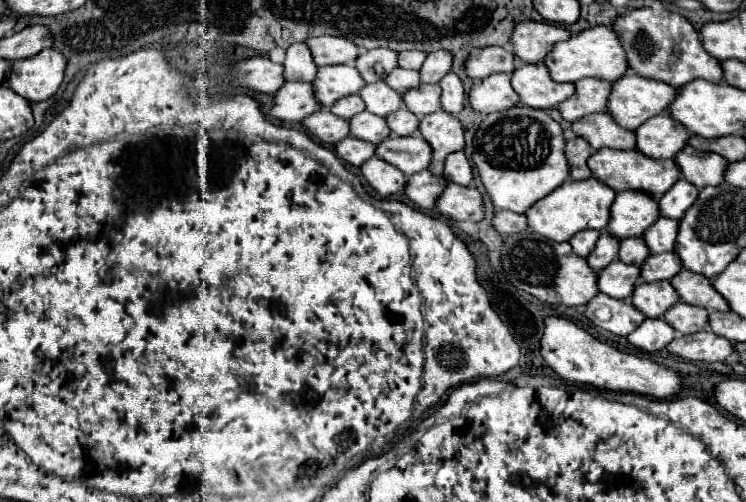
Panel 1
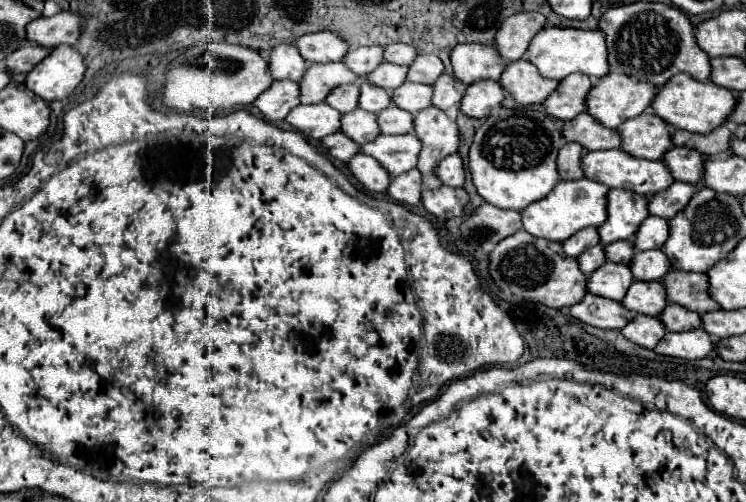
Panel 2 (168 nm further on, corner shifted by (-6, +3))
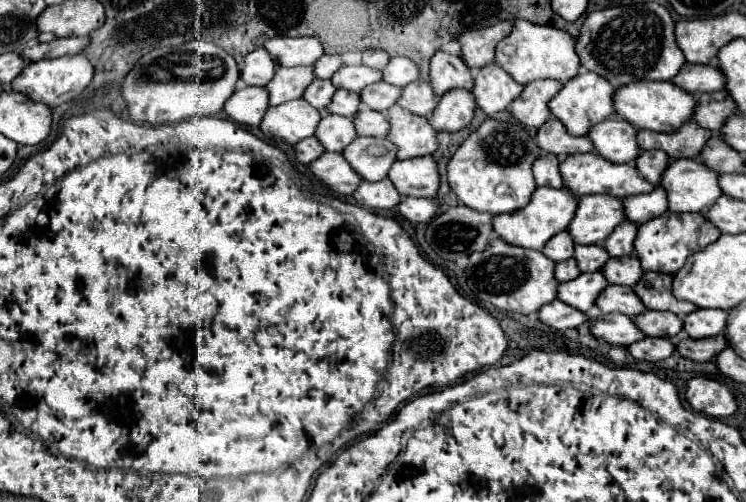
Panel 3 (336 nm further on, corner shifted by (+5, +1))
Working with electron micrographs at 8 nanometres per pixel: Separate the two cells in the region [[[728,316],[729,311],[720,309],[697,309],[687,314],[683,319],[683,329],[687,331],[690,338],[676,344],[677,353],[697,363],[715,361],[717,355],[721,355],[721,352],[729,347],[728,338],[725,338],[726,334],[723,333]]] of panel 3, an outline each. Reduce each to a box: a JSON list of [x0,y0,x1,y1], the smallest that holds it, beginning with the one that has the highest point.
[[683,309,729,338],[676,333,729,363]]

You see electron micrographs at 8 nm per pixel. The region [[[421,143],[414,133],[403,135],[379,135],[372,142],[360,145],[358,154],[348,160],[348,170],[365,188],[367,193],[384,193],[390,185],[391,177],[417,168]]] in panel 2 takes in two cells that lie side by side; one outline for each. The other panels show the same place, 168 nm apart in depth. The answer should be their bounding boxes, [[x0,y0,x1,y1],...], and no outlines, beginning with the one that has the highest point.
[[359,133,420,177],[348,154,391,193]]

